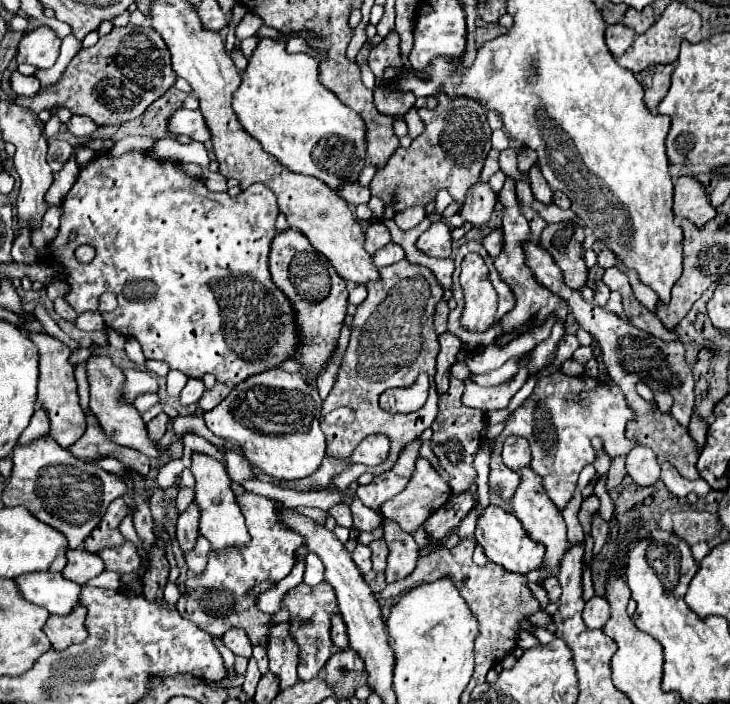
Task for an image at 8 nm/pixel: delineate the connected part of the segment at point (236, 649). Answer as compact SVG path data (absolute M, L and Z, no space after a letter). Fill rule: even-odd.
M229 629L225 635L223 635L223 643L235 653L235 655L241 655L245 659L251 659L251 649L253 645L249 643L249 637L243 629Z

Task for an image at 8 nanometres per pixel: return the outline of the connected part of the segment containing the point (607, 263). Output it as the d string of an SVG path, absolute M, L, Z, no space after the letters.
M595 241L593 243L593 251L597 253L597 265L599 267L603 267L603 269L609 269L609 267L615 267L615 263L617 263L617 257L613 255L613 251L609 251L607 247L605 247L605 243L601 243L601 241Z

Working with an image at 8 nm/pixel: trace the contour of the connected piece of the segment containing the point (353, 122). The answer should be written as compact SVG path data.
M261 39L257 49L249 59L249 67L243 73L241 87L233 97L233 109L239 117L243 129L255 137L263 149L273 155L283 167L293 173L303 173L325 181L331 189L339 191L345 183L357 183L359 173L367 165L367 145L365 145L365 123L363 119L349 107L345 107L329 89L319 83L319 63L305 55L289 55L285 51L285 43L275 39Z

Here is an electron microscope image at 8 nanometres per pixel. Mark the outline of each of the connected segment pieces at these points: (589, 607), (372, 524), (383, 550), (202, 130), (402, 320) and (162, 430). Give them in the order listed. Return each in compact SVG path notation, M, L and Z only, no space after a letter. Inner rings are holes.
M593 597L585 603L583 621L589 629L601 629L609 619L609 603L605 597Z
M357 497L351 503L351 515L353 515L353 527L359 531L373 531L383 521L383 517L377 511L365 507Z
M377 539L369 543L369 549L373 553L373 571L385 571L387 565L387 555L389 555L389 547L385 543L385 539Z
M189 109L175 111L171 115L171 121L169 121L169 131L173 135L187 135L199 143L205 143L211 139L209 127L207 127L199 109L197 111L189 111Z
M407 259L379 269L379 279L367 283L369 295L357 307L353 315L353 331L349 345L343 353L341 367L329 397L323 401L321 409L321 431L327 439L327 455L337 455L337 459L349 459L355 447L371 433L385 433L391 441L391 451L385 463L377 467L367 467L361 463L351 463L333 485L339 491L347 491L347 475L357 479L363 473L381 475L393 469L401 449L417 439L427 427L431 427L437 417L437 391L435 391L435 363L439 353L437 333L433 329L435 305L443 297L443 289L435 275L421 265L411 265ZM421 373L429 375L429 397L427 403L413 413L387 413L379 407L379 395L395 387L411 387Z
M161 413L161 415L157 415L155 419L151 419L151 421L147 423L147 427L149 427L149 437L151 437L153 441L159 441L159 439L167 433L169 417L167 417L165 413Z

